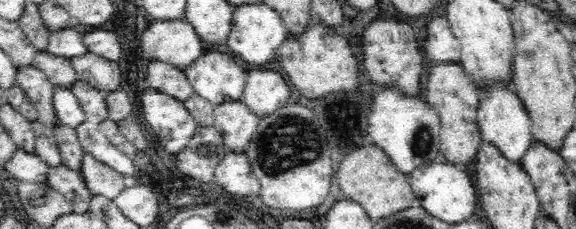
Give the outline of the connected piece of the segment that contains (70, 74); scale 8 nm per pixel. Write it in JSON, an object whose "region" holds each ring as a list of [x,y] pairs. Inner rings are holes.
{"region":[[[38,51],[32,65],[43,71],[54,85],[70,89],[72,83],[77,81],[76,71],[67,58],[57,57],[47,51]]]}

